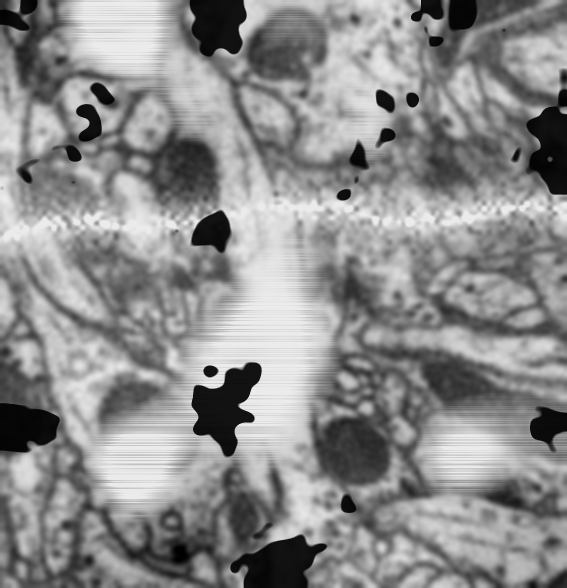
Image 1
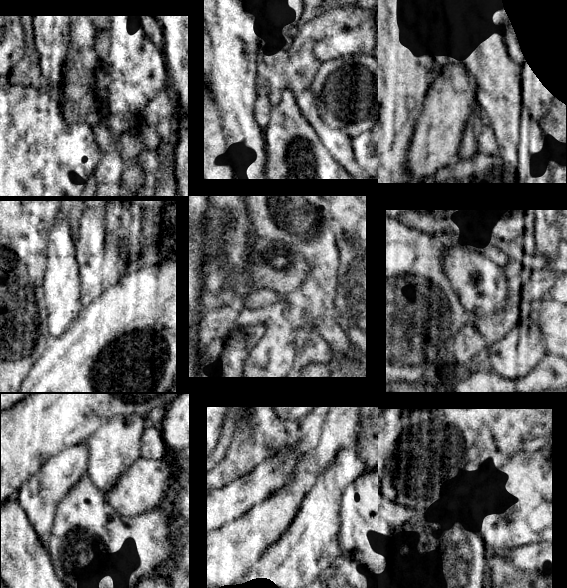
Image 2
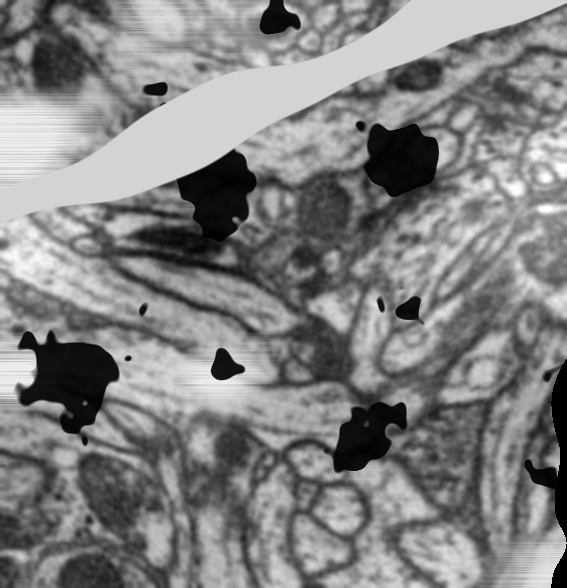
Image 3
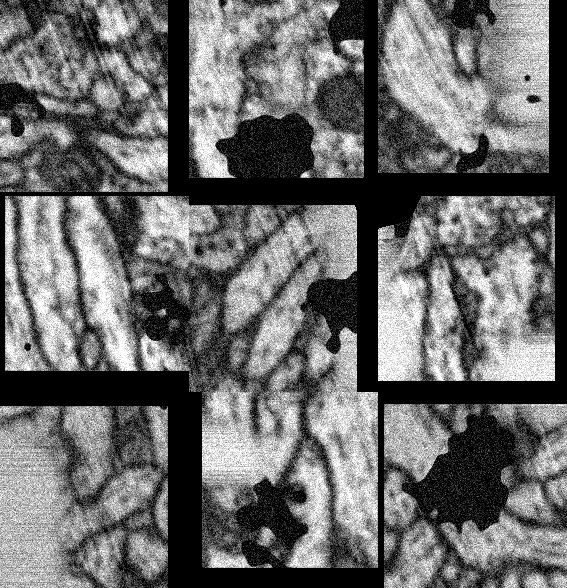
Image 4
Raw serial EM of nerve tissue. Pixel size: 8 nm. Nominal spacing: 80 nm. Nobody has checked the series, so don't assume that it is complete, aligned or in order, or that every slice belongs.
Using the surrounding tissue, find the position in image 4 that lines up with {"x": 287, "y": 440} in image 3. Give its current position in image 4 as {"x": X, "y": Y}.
{"x": 398, "y": 457}

